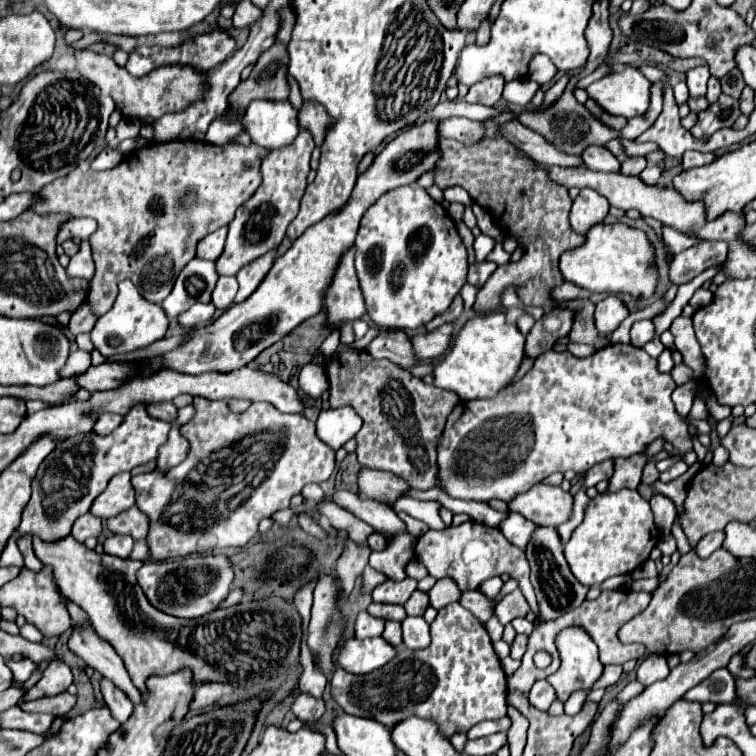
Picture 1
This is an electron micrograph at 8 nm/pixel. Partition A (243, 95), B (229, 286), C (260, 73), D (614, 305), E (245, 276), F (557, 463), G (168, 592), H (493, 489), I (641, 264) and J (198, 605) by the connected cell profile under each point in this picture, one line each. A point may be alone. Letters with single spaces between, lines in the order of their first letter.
A C
B
D
E
F H
G J
I

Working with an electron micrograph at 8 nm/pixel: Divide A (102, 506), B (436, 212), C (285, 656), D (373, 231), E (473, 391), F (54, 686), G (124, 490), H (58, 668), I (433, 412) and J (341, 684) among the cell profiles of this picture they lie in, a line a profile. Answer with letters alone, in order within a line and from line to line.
A G
B D
C
E
F H
I
J

